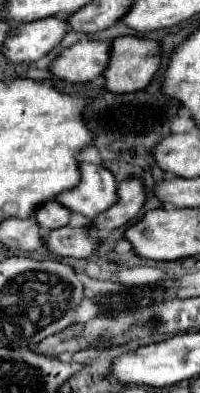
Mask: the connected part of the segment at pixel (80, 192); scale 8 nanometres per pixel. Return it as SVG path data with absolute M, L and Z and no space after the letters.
M79 164L81 180L77 188L57 196L57 202L71 212L95 218L117 200L117 182L109 170L95 164Z

